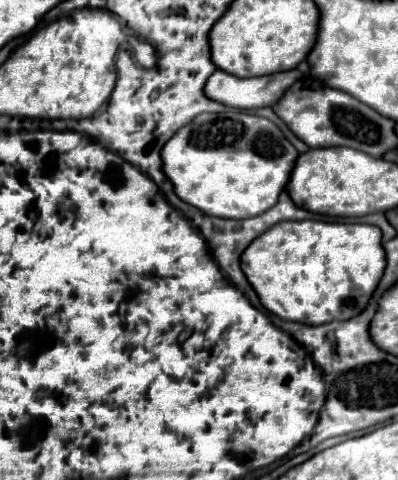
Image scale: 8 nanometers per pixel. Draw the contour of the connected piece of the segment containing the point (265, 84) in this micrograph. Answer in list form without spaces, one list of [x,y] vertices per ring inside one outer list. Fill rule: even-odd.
[[[217,70],[205,84],[205,94],[231,108],[255,110],[273,106],[283,96],[283,90],[301,78],[299,70],[279,72],[271,76],[257,76],[257,78],[237,78],[223,70]]]

